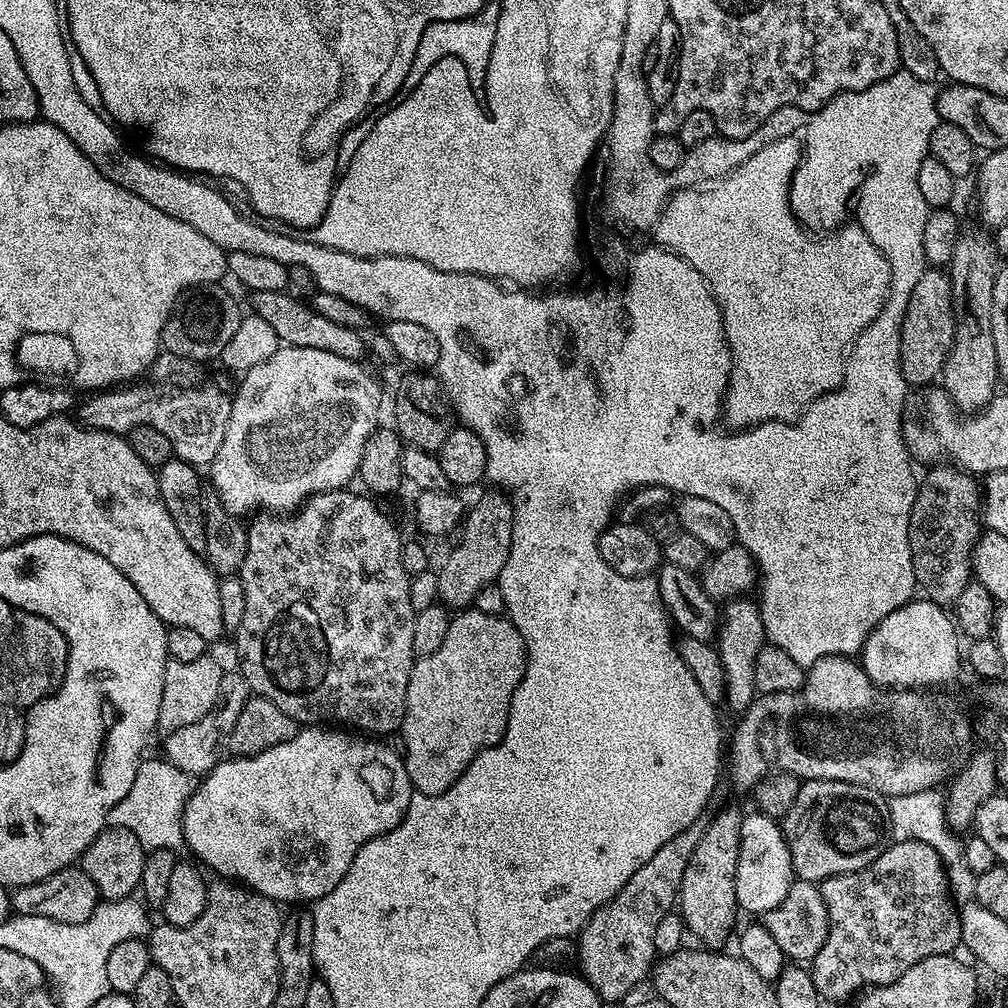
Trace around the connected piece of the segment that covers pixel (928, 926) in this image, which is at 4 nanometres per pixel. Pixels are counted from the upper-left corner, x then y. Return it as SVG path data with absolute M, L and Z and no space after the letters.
M897 840L889 843L885 847L883 854L870 866L866 866L857 872L843 872L841 876L831 876L826 878L819 885L822 898L828 907L828 933L826 934L826 942L822 942L822 950L818 950L818 954L810 962L810 971L814 986L820 992L821 997L825 1001L828 1000L844 1000L847 996L855 997L857 994L863 993L865 990L881 988L884 984L894 982L898 978L902 978L902 974L906 974L906 970L910 970L910 966L914 966L918 962L922 962L922 958L927 956L946 956L955 953L961 947L960 938L960 913L948 901L948 884L944 881L945 861L940 859L939 853L935 849L927 845L926 842L912 840Z

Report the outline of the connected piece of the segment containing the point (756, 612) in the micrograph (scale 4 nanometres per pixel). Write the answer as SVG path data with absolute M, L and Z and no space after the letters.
M737 598L723 605L718 629L718 647L724 667L724 700L735 714L744 713L757 699L756 655L766 647L766 633L760 605L752 598Z

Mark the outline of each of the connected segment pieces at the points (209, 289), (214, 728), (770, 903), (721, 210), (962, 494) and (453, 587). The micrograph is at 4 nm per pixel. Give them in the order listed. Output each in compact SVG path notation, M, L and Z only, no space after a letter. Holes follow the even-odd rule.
M219 283L198 284L183 292L168 315L166 326L160 335L163 351L178 354L193 362L223 357L224 351L235 341L240 325L240 304Z
M225 671L220 687L220 699L216 701L216 707L210 709L202 718L198 718L198 722L167 733L163 737L163 759L167 760L169 764L173 764L178 770L185 772L187 776L193 778L203 777L217 764L218 755L216 756L216 751L222 748L222 741L234 726L238 714L242 714L242 706L248 701L249 695L248 683L244 681L239 671Z
M756 810L742 822L742 846L736 875L736 902L741 909L763 914L772 912L786 898L794 879L792 859L784 841L783 827L773 817Z
M785 134L781 140L762 146L762 150L758 150L758 154L750 154L750 158L746 158L746 162L742 162L742 166L735 168L730 175L723 177L715 186L708 186L712 188L701 187L697 190L695 187L688 186L675 193L661 210L660 219L656 221L654 229L654 235L660 239L657 241L663 247L675 252L677 256L683 256L688 261L688 265L694 270L698 270L698 274L702 274L702 278L708 281L708 287L712 289L724 319L724 338L728 341L732 354L733 366L730 383L726 389L732 395L732 416L736 416L736 412L738 412L738 408L734 410L736 404L740 404L740 408L750 406L750 400L744 400L746 394L758 394L756 400L752 398L752 420L756 425L768 421L791 425L800 419L804 411L808 410L808 404L814 403L819 396L833 392L841 386L850 345L864 331L864 328L870 326L878 318L880 311L884 309L892 276L888 259L878 250L878 246L874 246L874 242L870 242L870 238L862 231L859 223L848 222L835 229L834 234L825 235L823 238L813 238L802 227L796 215L792 213L792 207L788 204L788 188L792 184L792 176L796 172L796 167L800 164L800 156L804 153L801 137L792 135L796 134ZM806 376L816 376L816 384L804 386ZM772 394L780 394L780 404L772 404L774 402Z
M948 462L925 472L928 473L919 481L909 524L914 574L917 585L928 587L927 599L952 606L973 579L972 551L982 531L982 488L973 473Z
M492 490L489 496L482 497L473 508L471 505L467 509L456 549L445 558L444 565L438 568L439 603L449 610L467 609L484 587L499 581L502 566L506 566L506 558L512 552L513 530L514 510L507 495Z

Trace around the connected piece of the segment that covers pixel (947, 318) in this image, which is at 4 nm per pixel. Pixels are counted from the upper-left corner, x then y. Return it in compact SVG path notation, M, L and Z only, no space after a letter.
M932 266L910 294L901 328L901 372L909 386L928 386L944 371L956 333L956 315L952 309L952 277L947 271Z

